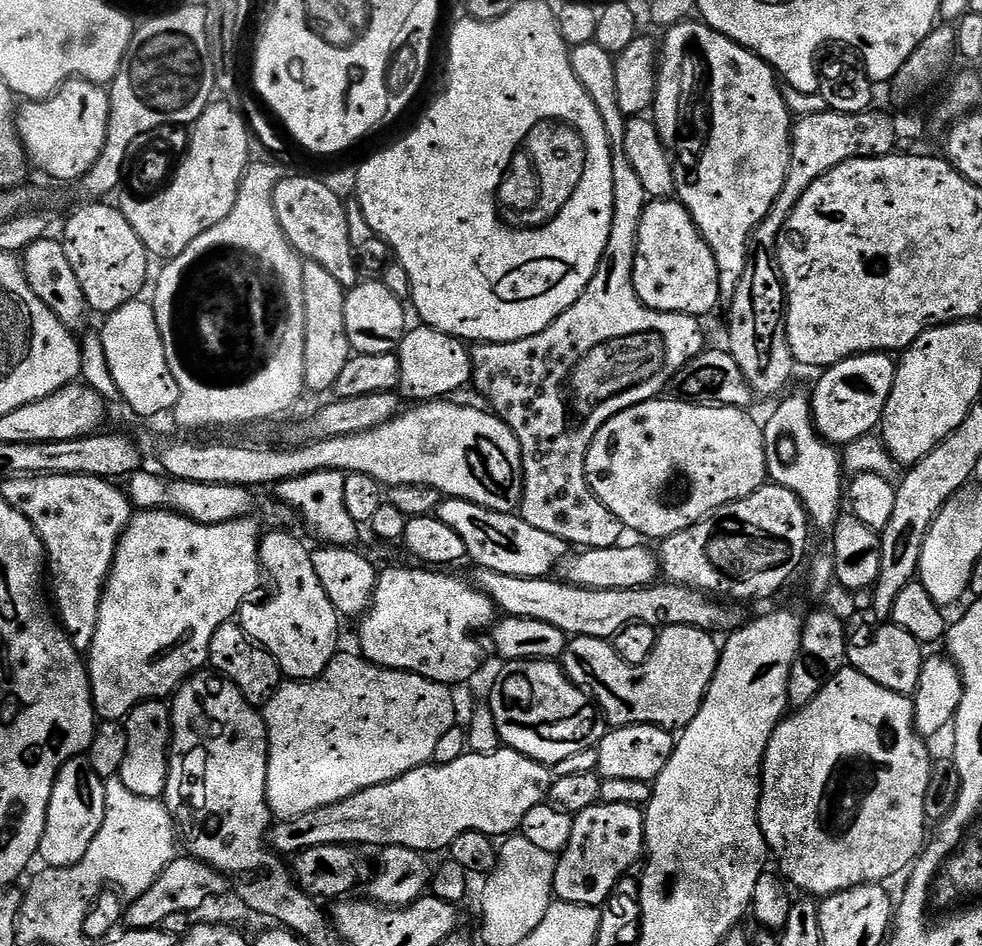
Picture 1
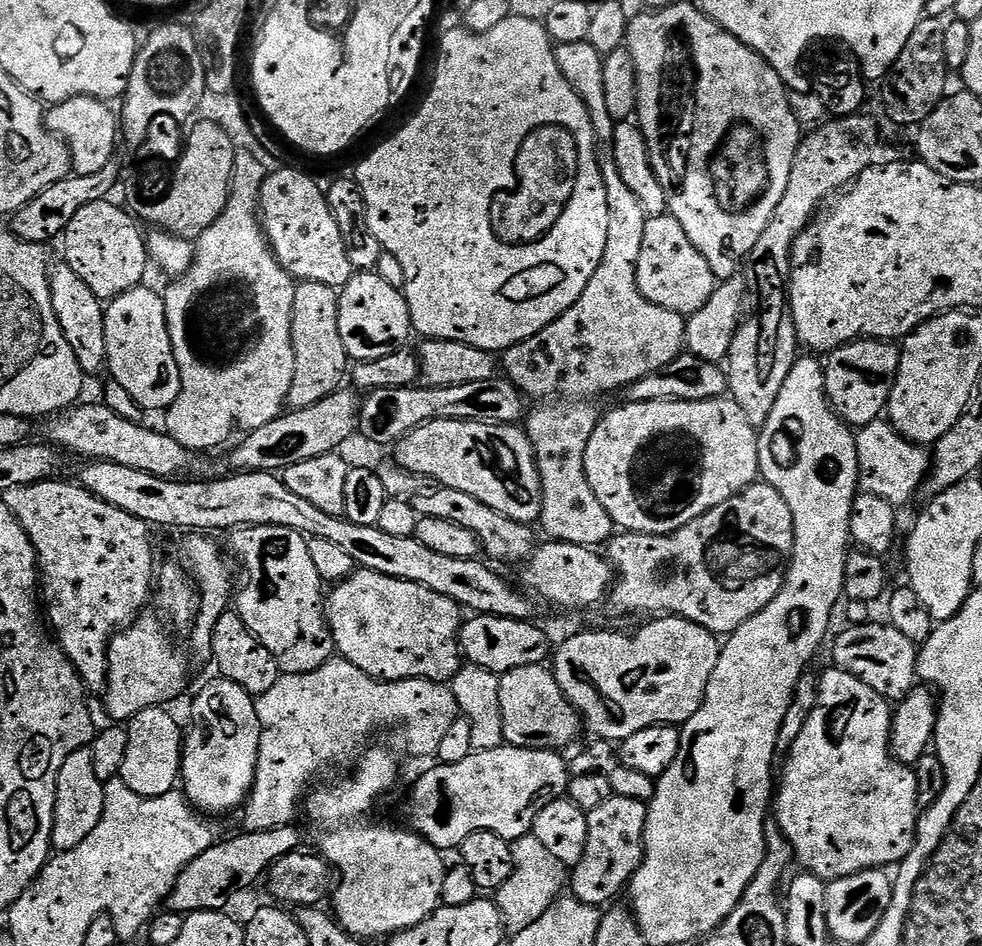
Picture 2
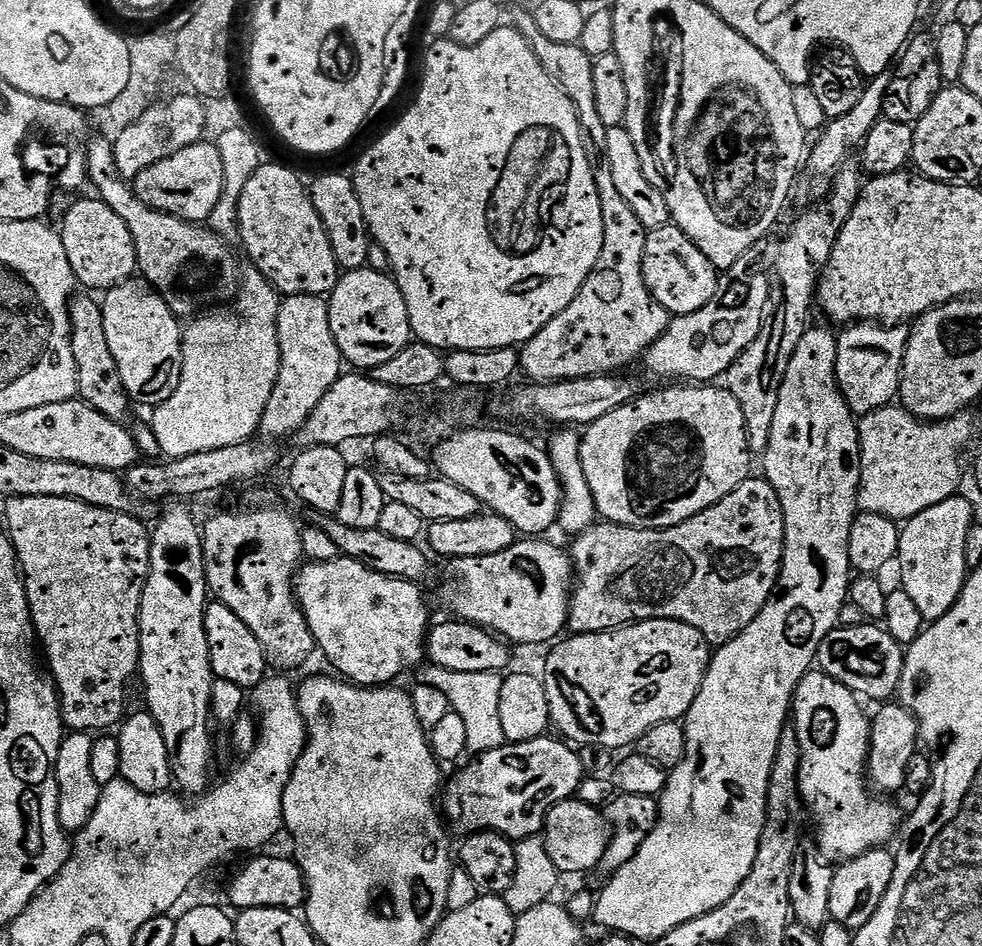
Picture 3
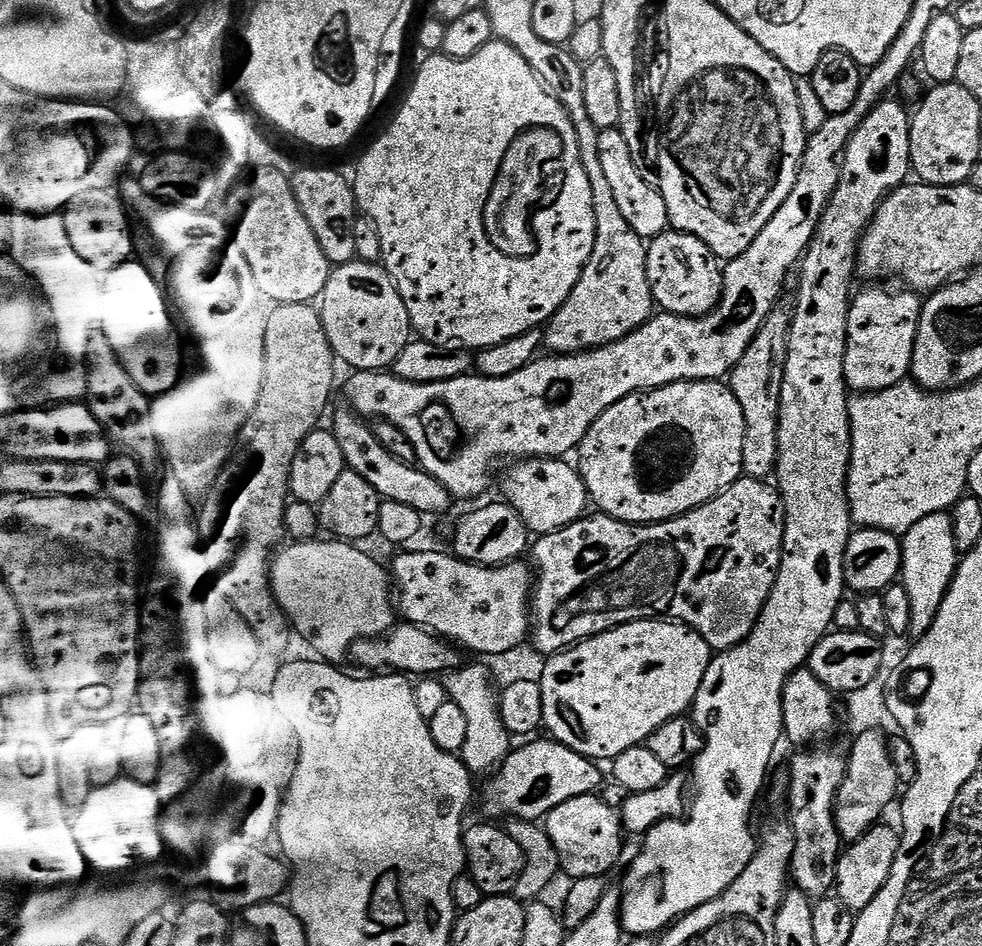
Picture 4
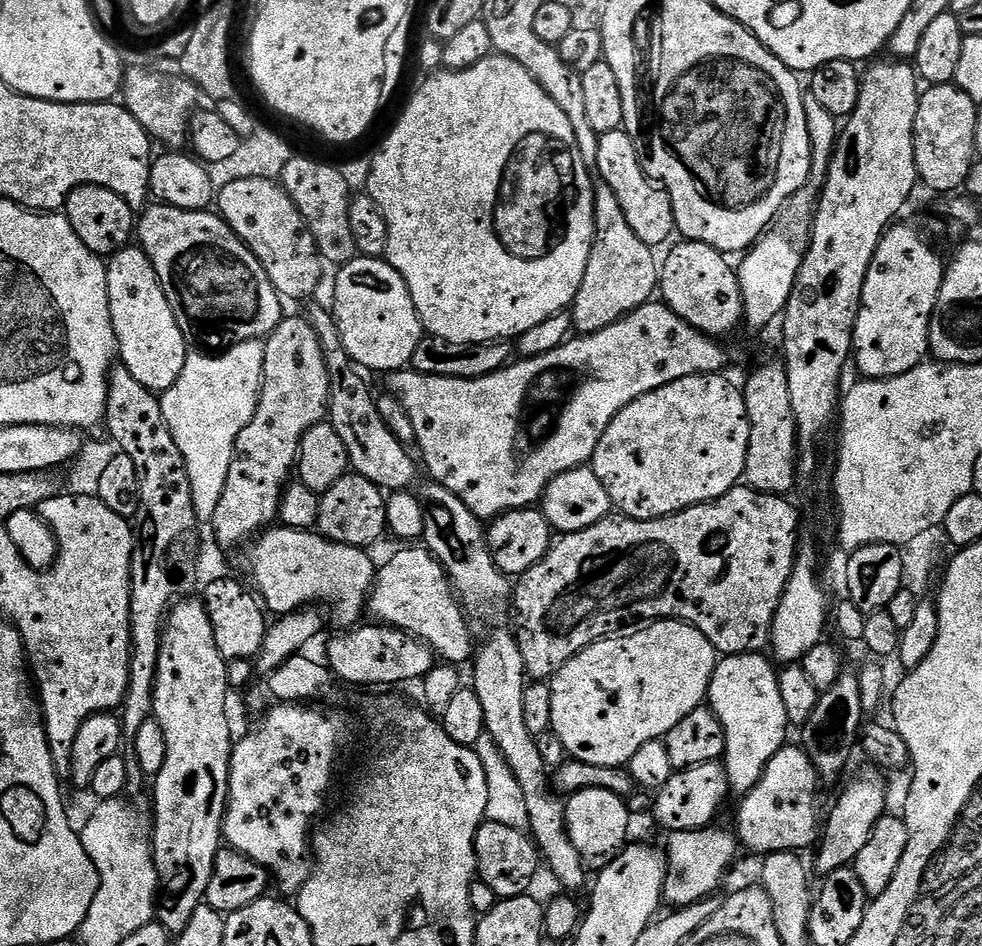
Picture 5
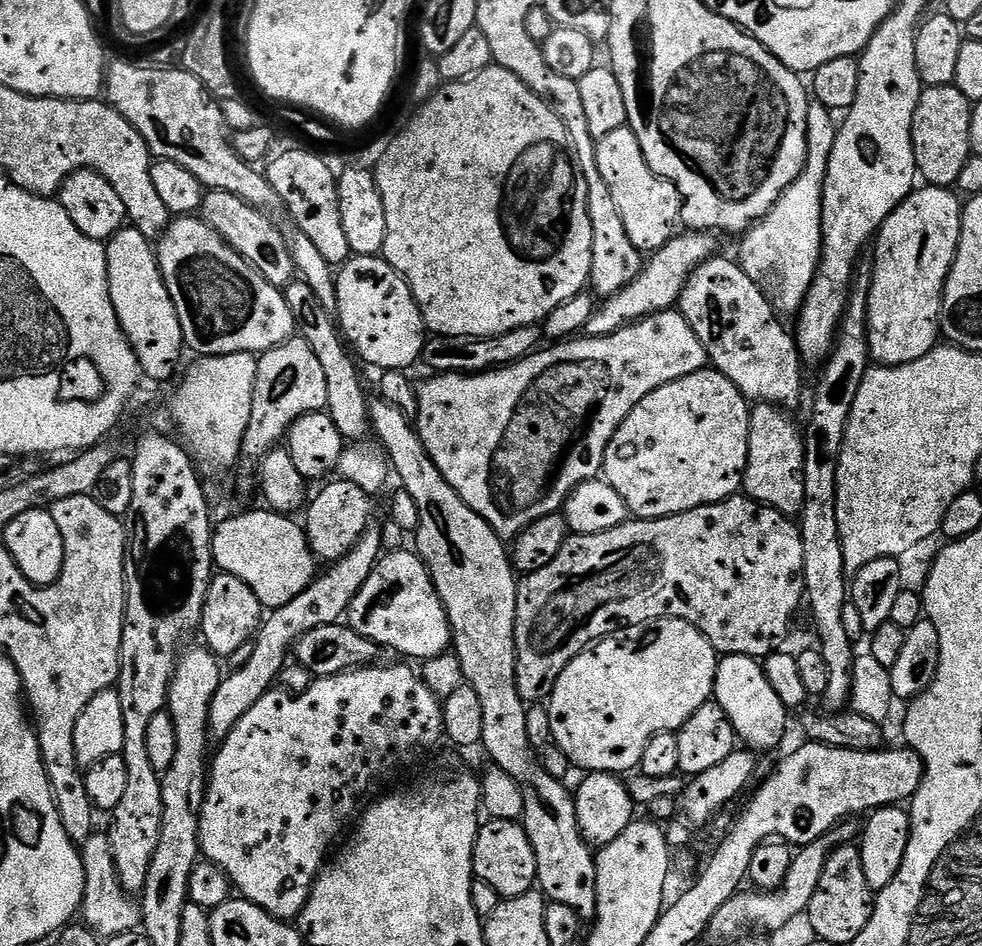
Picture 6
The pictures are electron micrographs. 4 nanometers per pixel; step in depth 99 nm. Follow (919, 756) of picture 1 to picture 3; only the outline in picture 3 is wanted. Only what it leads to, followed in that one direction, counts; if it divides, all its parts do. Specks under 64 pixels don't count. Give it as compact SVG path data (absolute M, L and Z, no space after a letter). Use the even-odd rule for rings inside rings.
M813 670L796 687L791 707L802 750L800 798L803 807L812 811L812 820L816 823L815 843L821 853L828 858L837 856L840 862L891 845L892 835L902 824L899 810L888 801L891 799L881 798L870 787L866 773L872 725L869 713L864 713L859 703L863 704L845 684Z

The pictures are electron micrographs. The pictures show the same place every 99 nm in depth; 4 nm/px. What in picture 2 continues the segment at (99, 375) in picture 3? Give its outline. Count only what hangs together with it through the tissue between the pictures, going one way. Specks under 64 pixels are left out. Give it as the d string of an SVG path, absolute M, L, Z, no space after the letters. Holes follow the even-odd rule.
M63 262L51 265L48 281L50 282L50 298L54 306L54 318L58 318L58 326L62 326L62 334L66 334L66 342L70 342L70 350L74 350L74 358L78 358L78 366L85 377L92 378L105 371L108 355L106 354L106 322L104 321L105 301L100 300Z

